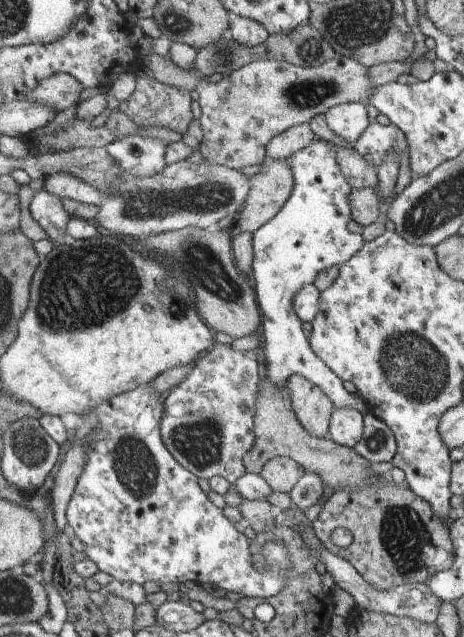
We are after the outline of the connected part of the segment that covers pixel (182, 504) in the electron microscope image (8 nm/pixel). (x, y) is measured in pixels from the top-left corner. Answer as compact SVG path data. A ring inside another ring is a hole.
M148 385L137 387L135 390L111 397L103 403L99 403L98 407L93 407L92 411L84 414L82 417L85 419L92 419L97 417L95 423L95 430L97 434L91 441L91 449L89 449L89 461L87 461L87 467L85 472L81 475L79 483L77 485L75 494L69 503L67 518L71 528L73 528L76 537L84 545L84 553L86 558L91 559L101 572L105 572L114 580L128 583L137 583L143 585L149 583L149 581L162 583L187 583L187 581L193 581L198 585L212 584L225 589L229 593L236 593L240 596L256 597L260 595L259 583L262 581L261 574L255 567L253 567L253 555L251 555L251 543L247 539L247 535L239 533L237 527L225 517L223 509L219 509L217 505L213 505L213 501L205 495L205 491L201 489L199 485L199 477L194 475L183 467L181 463L173 456L170 449L163 442L162 435L162 423L163 415L165 415L166 404L165 396L161 396L161 393L155 389L155 387L149 387Z

